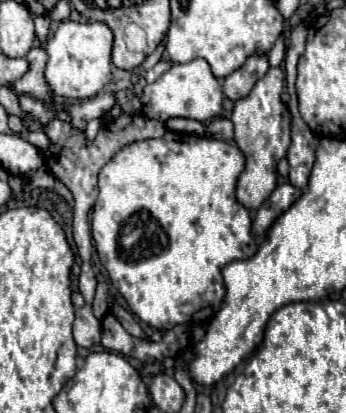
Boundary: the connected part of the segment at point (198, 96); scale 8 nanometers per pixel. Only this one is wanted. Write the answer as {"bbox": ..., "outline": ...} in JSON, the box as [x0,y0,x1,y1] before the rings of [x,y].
{"bbox":[142,58,222,122],"outline":[[[196,58],[186,64],[174,64],[156,82],[146,84],[142,94],[142,112],[148,118],[166,122],[168,118],[192,118],[198,122],[208,122],[220,114],[222,108],[222,88],[218,78],[212,74],[206,60]]]}

